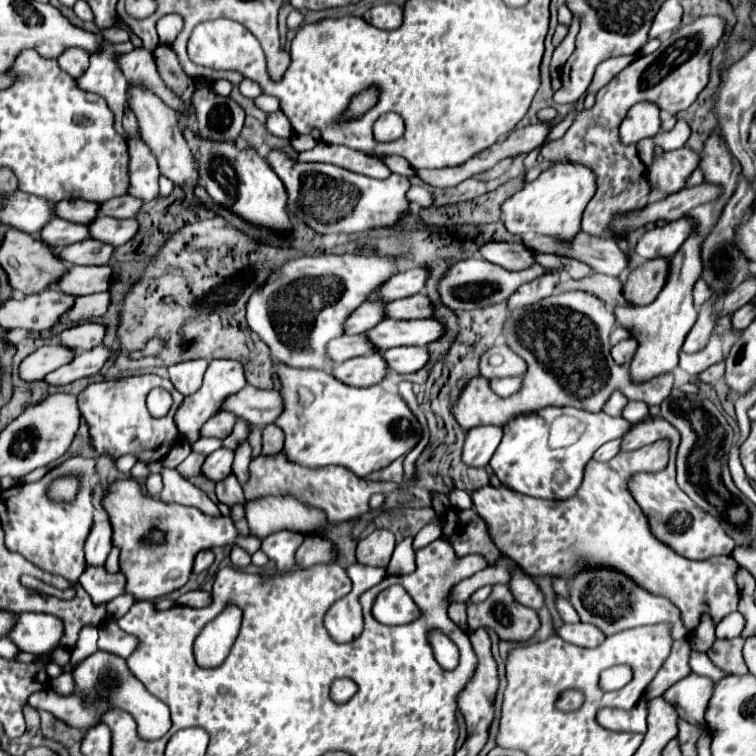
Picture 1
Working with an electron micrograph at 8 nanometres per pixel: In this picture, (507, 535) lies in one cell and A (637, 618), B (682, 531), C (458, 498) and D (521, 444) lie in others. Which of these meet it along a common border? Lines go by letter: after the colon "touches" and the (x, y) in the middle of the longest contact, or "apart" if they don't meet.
A: touches (639, 588)
B: touches (647, 519)
C: touches (471, 500)
D: touches (548, 498)

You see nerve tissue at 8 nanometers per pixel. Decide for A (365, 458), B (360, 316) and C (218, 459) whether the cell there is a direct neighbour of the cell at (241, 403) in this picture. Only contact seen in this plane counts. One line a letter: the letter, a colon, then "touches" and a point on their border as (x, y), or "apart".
A: touches (283, 406)
B: apart
C: apart

